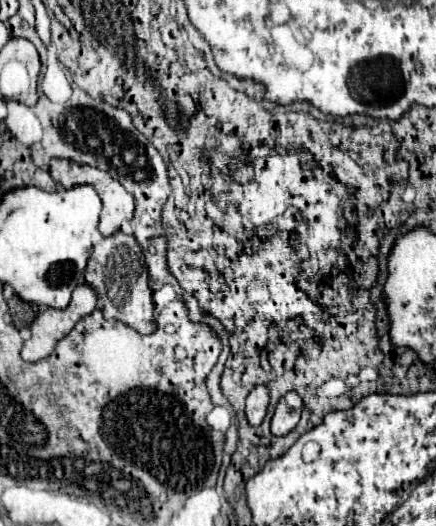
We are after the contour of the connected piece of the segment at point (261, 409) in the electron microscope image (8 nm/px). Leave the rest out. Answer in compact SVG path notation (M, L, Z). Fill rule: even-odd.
M257 386L251 390L251 394L247 396L247 420L251 426L259 426L267 414L267 406L269 406L269 388L267 386Z

